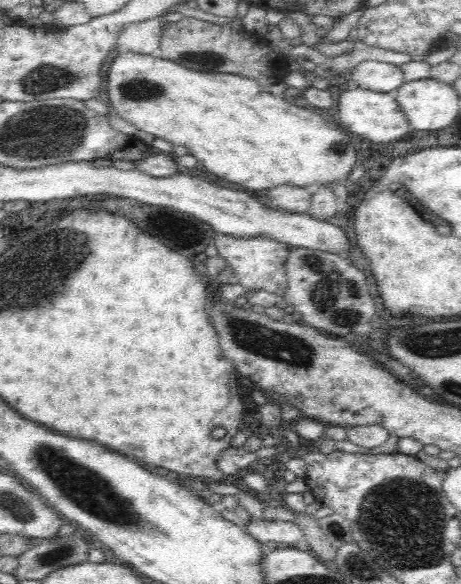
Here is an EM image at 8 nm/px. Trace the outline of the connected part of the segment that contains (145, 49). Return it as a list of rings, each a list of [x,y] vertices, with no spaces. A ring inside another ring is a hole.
[[[159,18],[130,24],[120,32],[118,53],[130,52],[141,56],[158,55],[162,32]]]

